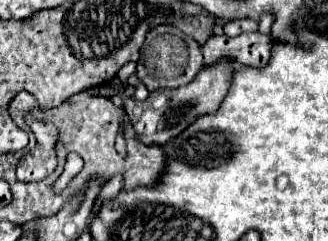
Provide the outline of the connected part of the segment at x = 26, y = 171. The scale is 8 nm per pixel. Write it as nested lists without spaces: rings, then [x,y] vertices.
[[[26,119],[30,123],[30,129],[34,131],[38,145],[20,159],[18,163],[18,179],[44,179],[50,171],[54,171],[56,167],[56,153],[54,153],[54,145],[56,145],[56,129],[52,125],[34,121],[34,119]]]

